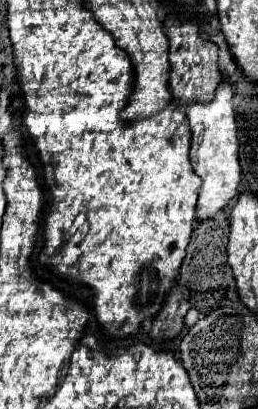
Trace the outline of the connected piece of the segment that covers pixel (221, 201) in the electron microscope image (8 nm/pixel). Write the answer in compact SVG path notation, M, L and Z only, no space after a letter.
M223 78L215 90L215 96L209 102L191 102L185 106L185 114L193 132L191 164L203 180L197 200L197 220L213 218L215 212L219 208L225 208L231 202L231 198L235 198L239 192L241 166L239 166L239 140L233 112L233 94L235 84Z

